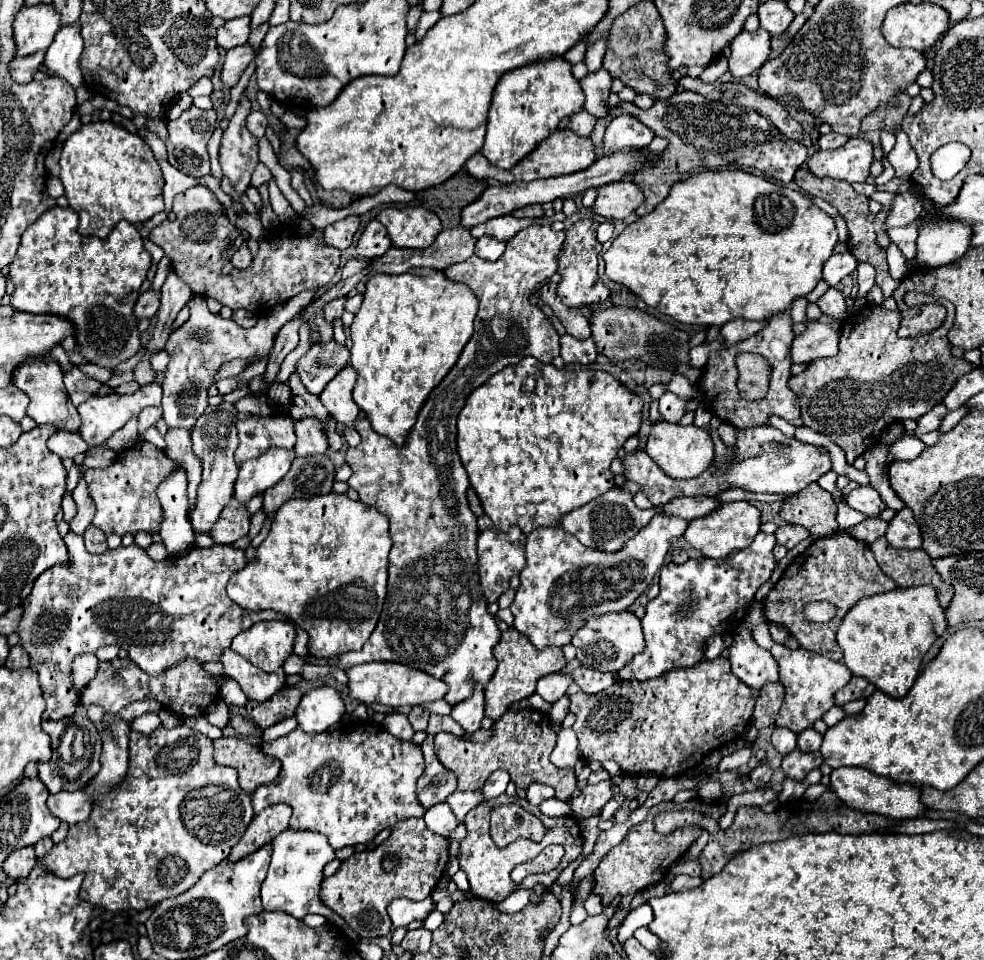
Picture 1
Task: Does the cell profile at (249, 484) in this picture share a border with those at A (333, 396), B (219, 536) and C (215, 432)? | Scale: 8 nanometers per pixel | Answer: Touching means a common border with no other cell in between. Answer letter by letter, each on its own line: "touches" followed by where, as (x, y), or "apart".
A: apart
B: touches (239, 501)
C: touches (235, 481)

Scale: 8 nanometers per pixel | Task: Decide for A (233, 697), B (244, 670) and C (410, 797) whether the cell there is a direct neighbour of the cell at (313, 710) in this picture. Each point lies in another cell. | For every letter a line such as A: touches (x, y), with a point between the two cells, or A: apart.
A: apart
B: apart
C: touches (311, 733)

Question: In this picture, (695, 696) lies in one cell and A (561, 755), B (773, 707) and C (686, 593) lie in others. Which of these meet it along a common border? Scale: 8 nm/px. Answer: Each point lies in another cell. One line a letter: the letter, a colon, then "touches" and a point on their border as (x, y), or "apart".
A: touches (577, 742)
B: touches (754, 706)
C: touches (643, 680)

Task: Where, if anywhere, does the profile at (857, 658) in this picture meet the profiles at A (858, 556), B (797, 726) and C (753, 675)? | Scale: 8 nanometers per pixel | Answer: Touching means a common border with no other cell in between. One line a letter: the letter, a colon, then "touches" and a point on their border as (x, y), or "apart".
A: touches (847, 612)
B: touches (847, 667)
C: apart

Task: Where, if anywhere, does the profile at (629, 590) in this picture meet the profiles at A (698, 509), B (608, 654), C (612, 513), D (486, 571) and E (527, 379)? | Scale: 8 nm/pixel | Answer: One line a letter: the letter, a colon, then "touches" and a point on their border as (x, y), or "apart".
A: touches (672, 516)
B: touches (595, 616)
C: touches (600, 548)
D: touches (524, 555)
E: touches (541, 526)

